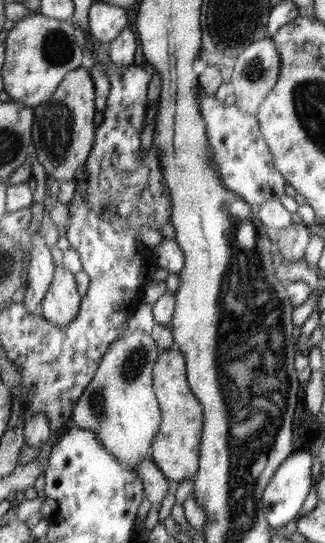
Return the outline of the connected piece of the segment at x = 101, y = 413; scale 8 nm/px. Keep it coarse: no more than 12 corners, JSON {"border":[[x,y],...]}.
{"border":[[120,336],[75,404],[124,465],[152,458],[162,414],[152,370],[163,350]]}

